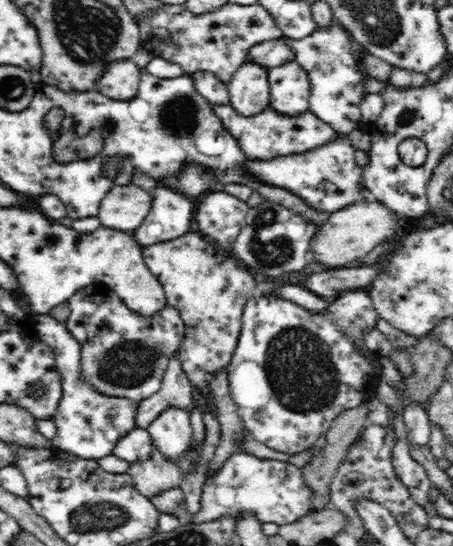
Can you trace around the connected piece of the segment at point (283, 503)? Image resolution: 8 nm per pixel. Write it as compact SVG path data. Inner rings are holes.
M241 452L232 455L212 476L207 476L199 511L193 514L187 524L209 523L225 514L236 520L240 512L248 511L256 515L262 524L273 522L280 526L296 522L298 518L315 511L312 507L312 489L306 485L298 466L278 460L260 459Z

